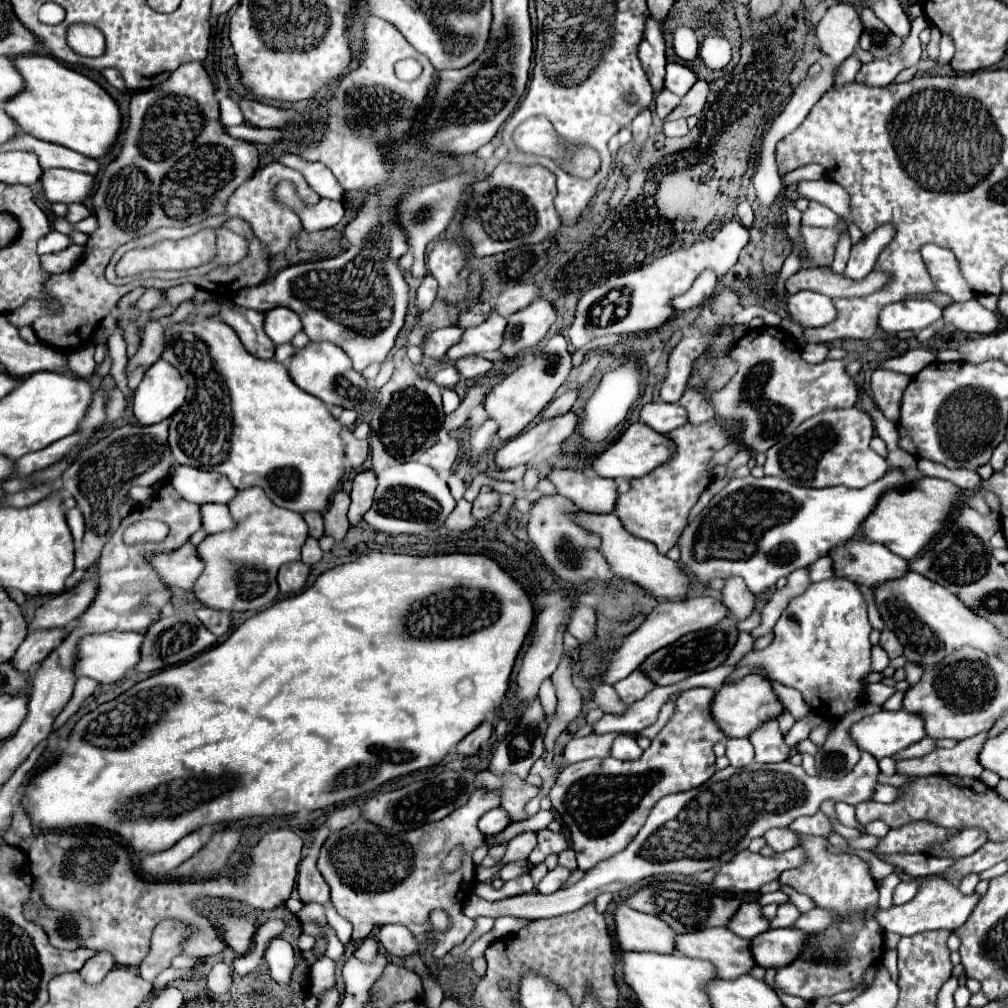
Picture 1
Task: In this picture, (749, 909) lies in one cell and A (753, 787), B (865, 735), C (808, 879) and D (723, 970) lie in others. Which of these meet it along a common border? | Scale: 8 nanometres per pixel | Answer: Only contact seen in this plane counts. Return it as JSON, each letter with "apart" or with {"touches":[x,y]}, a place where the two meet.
{"A":"apart","B":"apart","C":"apart","D":{"touches":[737,934]}}

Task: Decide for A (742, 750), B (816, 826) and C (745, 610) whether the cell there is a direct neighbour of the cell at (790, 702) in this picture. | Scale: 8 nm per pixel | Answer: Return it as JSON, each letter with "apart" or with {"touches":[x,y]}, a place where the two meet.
{"A":"apart","B":"apart","C":"apart"}

